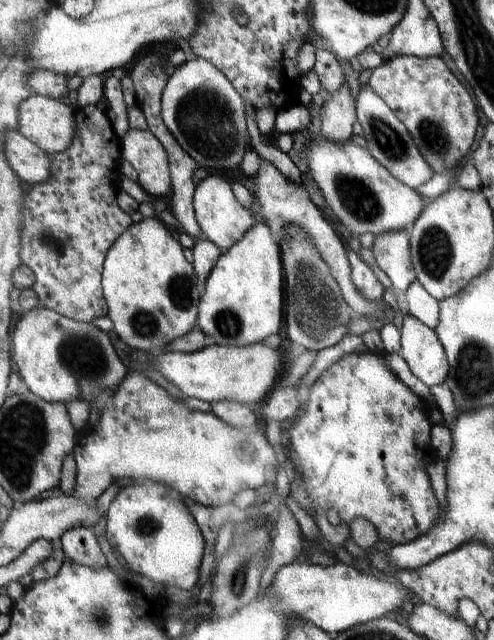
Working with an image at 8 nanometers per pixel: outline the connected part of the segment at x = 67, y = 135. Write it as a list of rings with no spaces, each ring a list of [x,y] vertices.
[[[32,95],[18,107],[18,131],[48,155],[60,154],[72,144],[75,135],[75,111],[76,108],[65,100]]]

